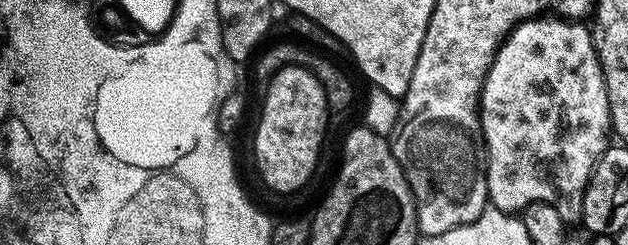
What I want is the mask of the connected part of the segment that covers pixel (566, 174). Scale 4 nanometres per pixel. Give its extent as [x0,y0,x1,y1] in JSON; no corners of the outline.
[480,18,612,226]

